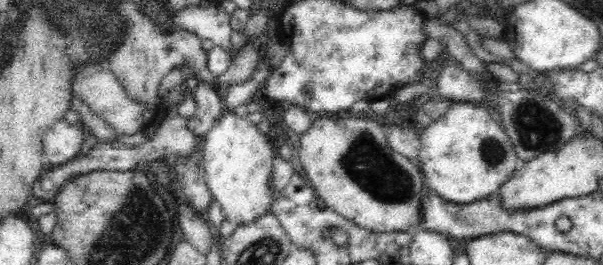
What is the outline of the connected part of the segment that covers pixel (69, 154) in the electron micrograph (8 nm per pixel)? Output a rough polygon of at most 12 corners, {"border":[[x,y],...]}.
{"border":[[78,123],[46,128],[47,168],[74,159],[86,136]]}

